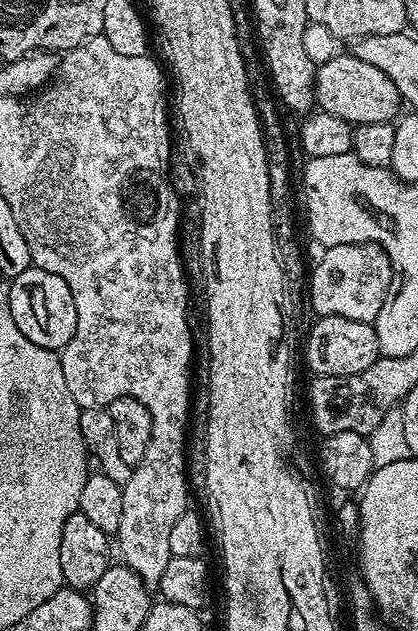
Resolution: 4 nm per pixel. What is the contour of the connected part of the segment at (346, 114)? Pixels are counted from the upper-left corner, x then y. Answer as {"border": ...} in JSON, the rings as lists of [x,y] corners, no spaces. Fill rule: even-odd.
{"border":[[[358,55],[331,57],[324,65],[320,64],[316,68],[315,99],[322,112],[350,121],[352,126],[394,122],[401,106],[401,98],[393,79],[389,79],[381,67],[373,67],[373,63]]]}

